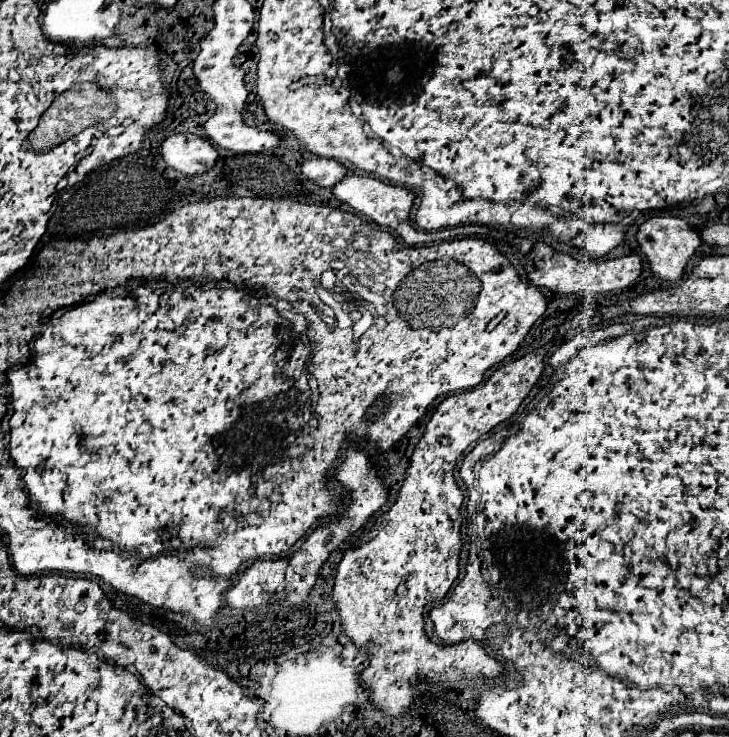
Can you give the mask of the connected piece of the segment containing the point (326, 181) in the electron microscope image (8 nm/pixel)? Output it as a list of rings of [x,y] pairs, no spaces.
[[[314,158],[304,162],[302,172],[306,178],[324,188],[332,188],[338,180],[344,180],[348,174],[352,174],[350,170],[346,170],[346,166],[328,158]]]

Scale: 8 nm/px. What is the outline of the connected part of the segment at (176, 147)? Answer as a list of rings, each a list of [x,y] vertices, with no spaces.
[[[172,134],[162,142],[162,158],[182,174],[204,174],[216,166],[218,152],[196,134]]]

